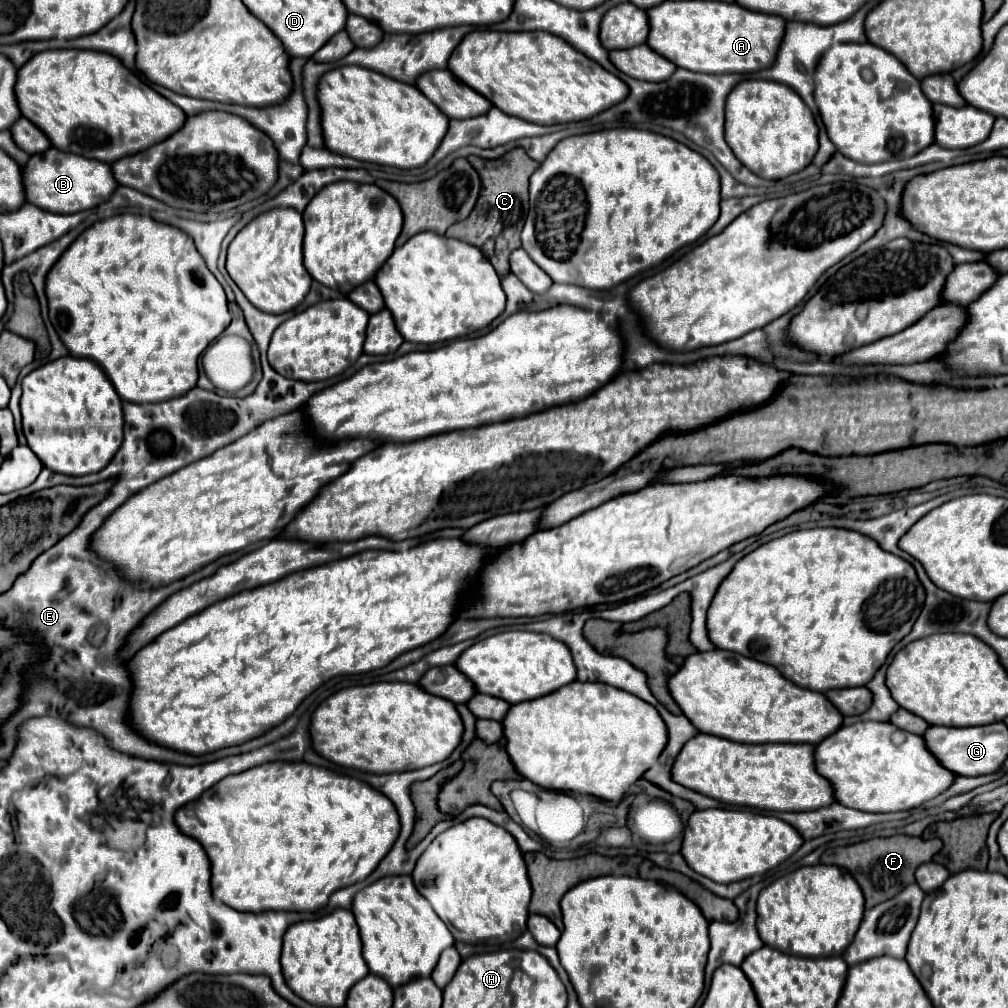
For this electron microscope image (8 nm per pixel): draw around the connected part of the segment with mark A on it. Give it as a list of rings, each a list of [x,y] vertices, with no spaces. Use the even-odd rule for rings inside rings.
[[[663,1],[661,5],[649,9],[647,15],[651,23],[647,45],[677,67],[699,73],[757,73],[769,69],[785,33],[783,17],[757,13],[737,3],[723,1]]]

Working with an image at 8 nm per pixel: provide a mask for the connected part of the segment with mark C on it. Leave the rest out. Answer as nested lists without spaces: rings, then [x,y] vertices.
[[[521,147],[505,153],[499,159],[469,157],[467,161],[477,169],[481,177],[481,195],[471,215],[459,221],[457,225],[451,225],[451,229],[447,229],[447,237],[455,237],[479,247],[491,261],[499,277],[505,277],[509,273],[511,251],[521,247],[519,235],[529,209],[529,177],[539,167],[539,163],[533,161]]]

